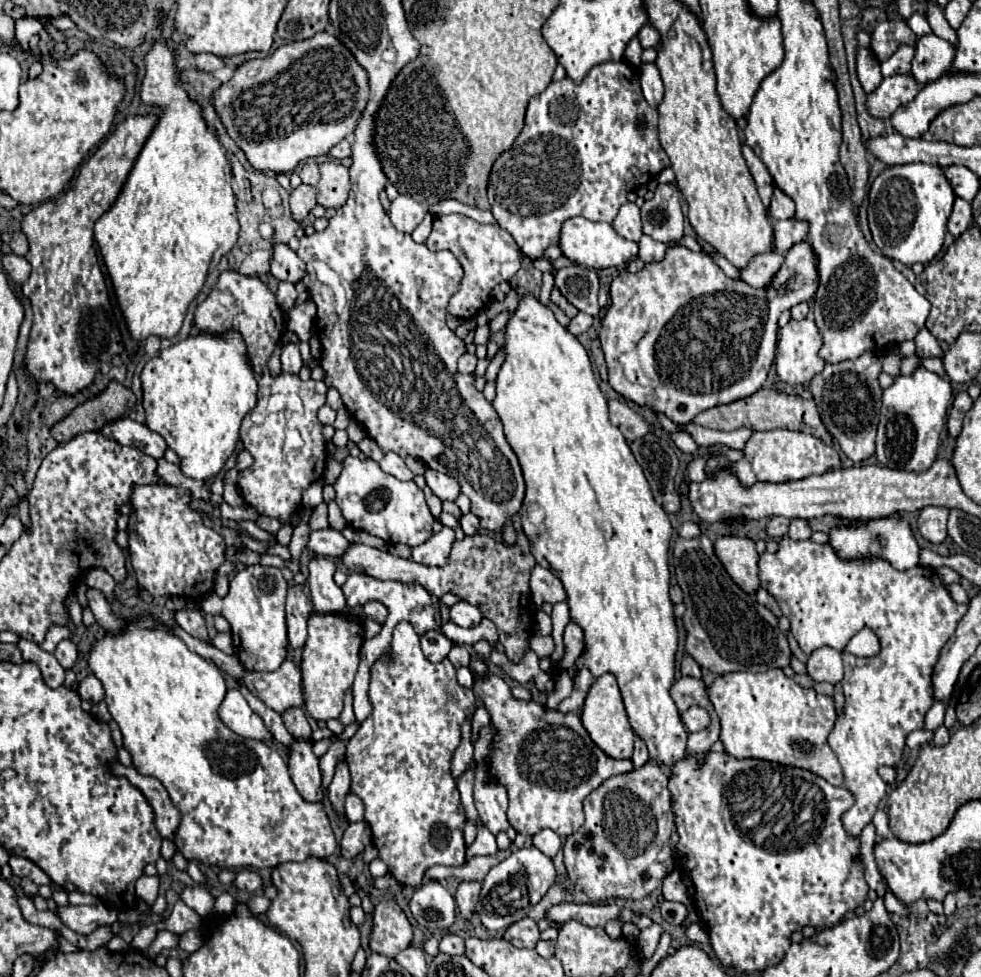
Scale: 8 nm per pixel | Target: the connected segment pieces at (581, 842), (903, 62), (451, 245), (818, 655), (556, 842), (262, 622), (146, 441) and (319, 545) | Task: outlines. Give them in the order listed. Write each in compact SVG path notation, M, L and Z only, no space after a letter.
M655 762L631 770L627 774L613 776L605 780L595 792L591 792L585 802L585 824L563 844L565 868L569 880L579 886L591 902L605 900L643 900L649 896L673 866L673 852L677 844L677 828L673 826L673 808L667 788L669 778L661 772Z
M899 46L899 50L881 64L881 72L883 76L893 76L893 74L907 74L911 60L915 56L915 46Z
M463 214L435 216L433 230L425 244L429 250L451 250L459 258L465 270L465 276L463 276L459 292L451 296L447 312L463 320L471 320L479 314L479 310L487 308L491 302L493 288L501 282L511 280L511 276L515 276L515 272L521 266L519 248L507 230L503 230L501 226L479 224L473 218Z
M829 646L813 650L807 662L807 672L815 682L837 684L843 678L843 660L841 652Z
M541 830L533 836L533 846L539 848L545 856L553 858L561 848L561 838L553 830Z
M245 566L229 582L225 598L211 594L205 598L205 612L211 616L223 616L231 626L235 654L245 669L255 672L271 672L281 666L287 652L287 624L285 624L285 594L287 580L275 566Z
M129 416L107 422L99 432L123 446L135 446L153 458L163 458L163 452L167 448L165 440L157 432L149 430L145 424L131 420Z
M327 528L327 530L311 532L307 548L309 548L311 552L315 552L317 556L337 558L337 556L345 554L345 550L349 548L349 540L347 540L341 532Z

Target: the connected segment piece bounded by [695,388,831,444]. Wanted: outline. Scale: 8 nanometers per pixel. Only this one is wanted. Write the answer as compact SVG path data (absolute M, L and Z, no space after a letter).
M761 388L755 394L751 394L747 398L741 398L737 402L703 410L695 418L695 424L701 424L705 428L717 428L717 430L737 430L737 428L743 428L743 426L751 428L751 430L787 428L787 430L799 430L799 432L813 434L813 436L821 438L823 442L831 444L831 434L827 432L827 428L823 426L823 422L819 418L815 400L803 400L799 396L789 396L789 394L781 394L781 392L767 390L767 388Z

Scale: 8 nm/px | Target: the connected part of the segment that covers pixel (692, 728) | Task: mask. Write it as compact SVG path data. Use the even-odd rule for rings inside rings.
M691 706L687 712L683 712L683 724L689 732L699 732L709 726L709 714L701 706Z

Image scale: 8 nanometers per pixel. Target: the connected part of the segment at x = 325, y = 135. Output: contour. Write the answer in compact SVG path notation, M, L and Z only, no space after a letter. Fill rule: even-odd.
M317 32L309 40L279 46L271 56L247 60L235 68L229 82L213 92L213 108L231 140L243 150L249 164L261 172L293 172L307 158L325 156L337 142L355 130L369 100L369 78L339 38Z

